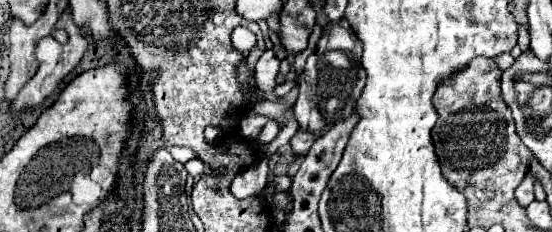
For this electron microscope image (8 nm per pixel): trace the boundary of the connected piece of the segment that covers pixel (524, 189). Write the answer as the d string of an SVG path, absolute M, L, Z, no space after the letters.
M525 174L523 182L515 190L515 198L523 208L527 208L533 202L533 186L535 186L535 178L531 174Z

